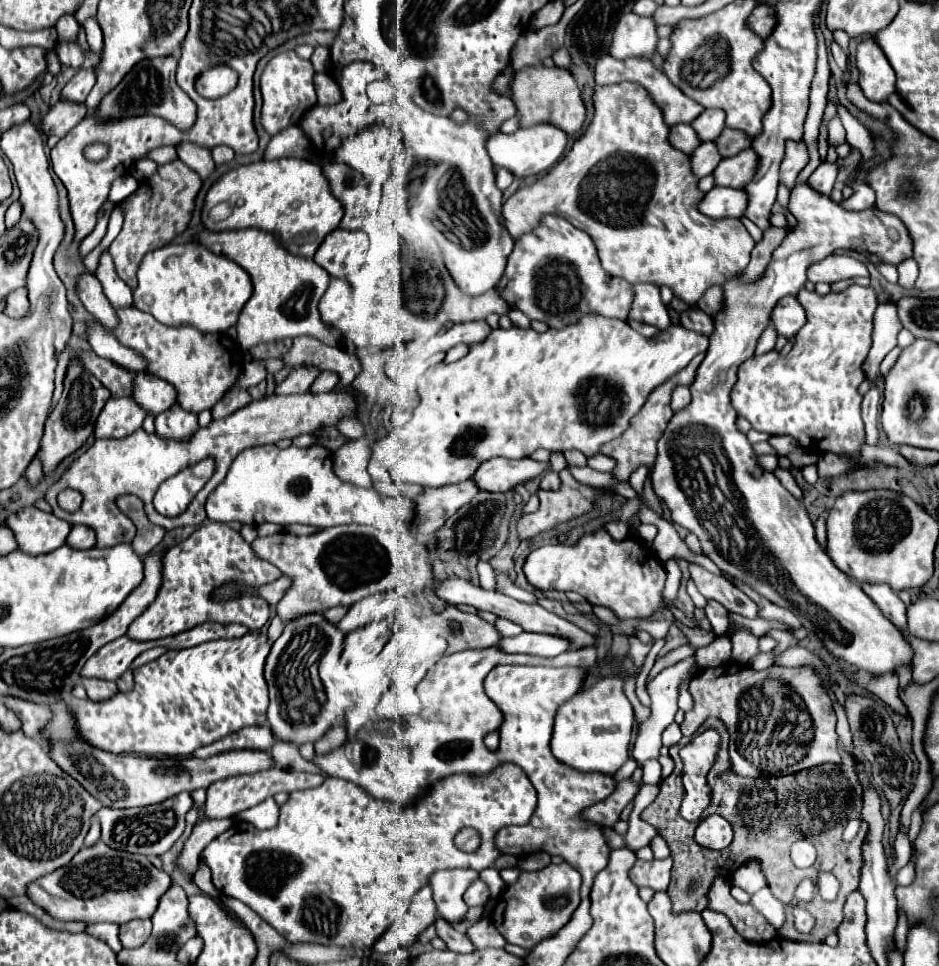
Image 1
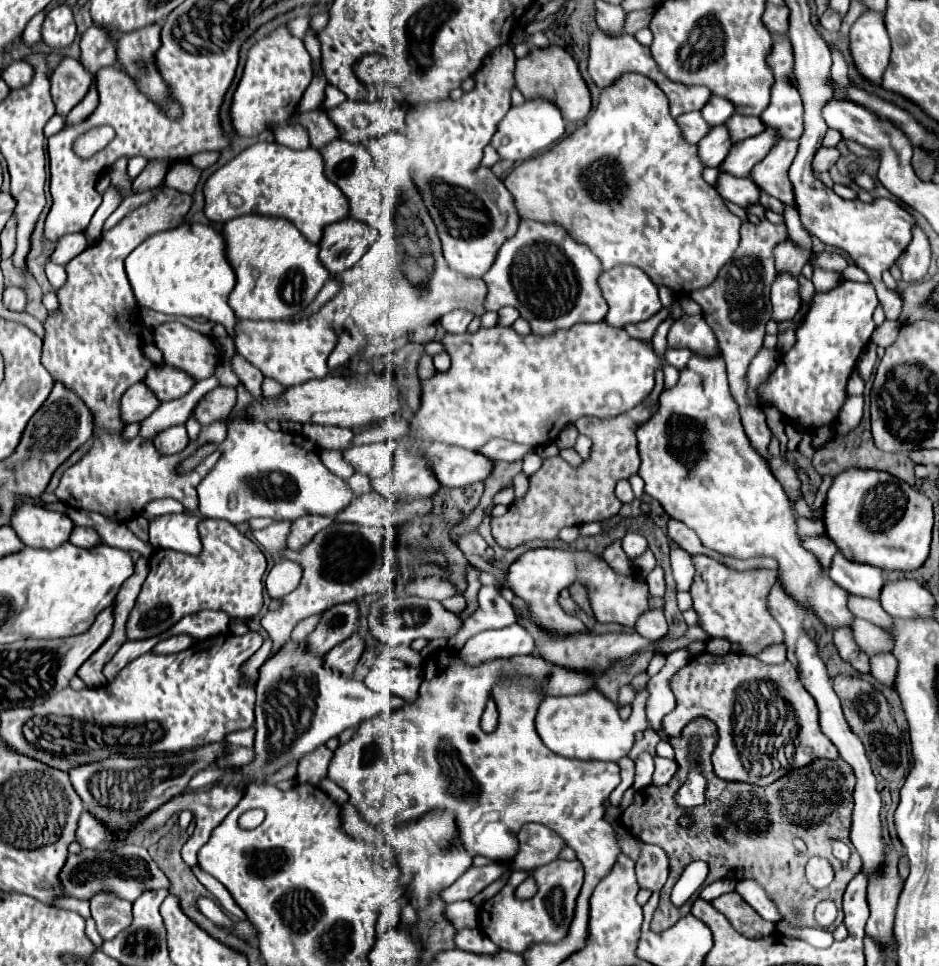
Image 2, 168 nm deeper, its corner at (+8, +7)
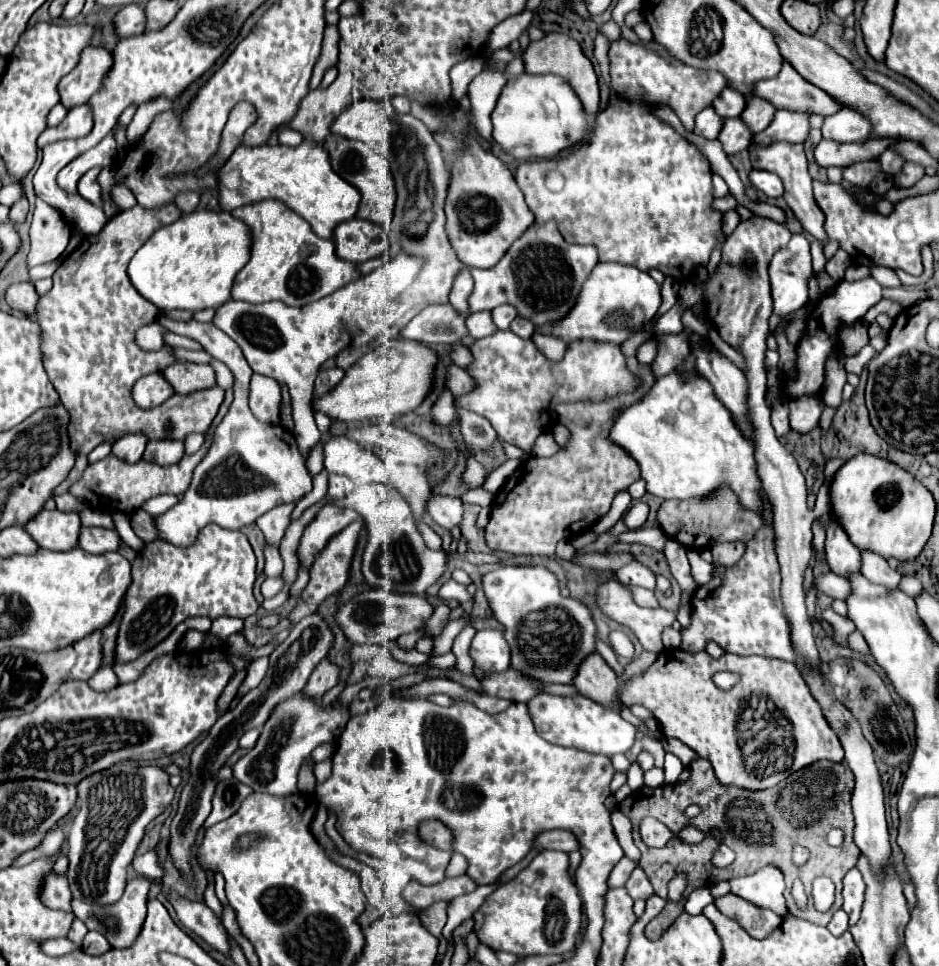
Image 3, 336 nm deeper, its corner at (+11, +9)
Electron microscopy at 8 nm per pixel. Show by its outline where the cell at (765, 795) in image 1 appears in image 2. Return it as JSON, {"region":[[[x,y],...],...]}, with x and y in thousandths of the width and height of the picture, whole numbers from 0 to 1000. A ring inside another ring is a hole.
{"region":[[[741,743],[739,747],[728,754],[728,760],[724,766],[712,764],[712,769],[718,774],[722,795],[718,805],[709,814],[690,814],[677,820],[675,830],[662,841],[662,855],[679,870],[688,874],[699,874],[707,878],[711,890],[714,890],[714,903],[711,911],[703,923],[703,936],[696,944],[692,961],[696,965],[707,965],[714,959],[718,959],[726,948],[735,944],[737,934],[741,932],[741,925],[737,932],[733,932],[726,940],[720,940],[714,934],[714,921],[724,909],[726,901],[737,890],[750,890],[756,896],[756,905],[750,913],[758,915],[763,911],[805,911],[822,932],[826,934],[831,946],[835,952],[839,952],[846,959],[865,959],[871,961],[867,952],[867,940],[875,932],[886,932],[892,938],[892,950],[886,959],[878,961],[882,965],[888,965],[890,959],[897,954],[897,925],[901,921],[901,915],[918,901],[916,884],[905,876],[905,890],[895,892],[886,886],[884,870],[892,867],[895,861],[903,861],[907,853],[907,836],[909,836],[909,812],[912,803],[907,795],[897,787],[869,787],[867,791],[860,791],[852,797],[843,797],[841,801],[833,803],[824,812],[809,816],[803,812],[790,812],[790,810],[773,810],[767,807],[756,789],[756,781],[752,781],[752,768],[760,768],[763,764],[763,752],[752,743]],[[743,766],[745,778],[743,789],[748,793],[748,801],[752,805],[752,830],[745,836],[737,836],[731,843],[739,845],[739,853],[735,857],[726,857],[722,853],[722,847],[728,843],[728,836],[720,836],[720,816],[728,812],[735,796],[735,768]],[[763,857],[769,859],[769,865],[763,863]],[[854,867],[860,876],[858,884],[848,882],[843,870]],[[863,886],[878,886],[884,890],[888,899],[888,911],[878,921],[867,921],[856,907],[856,896],[863,890]],[[846,944],[852,944],[854,948],[846,948]]]}

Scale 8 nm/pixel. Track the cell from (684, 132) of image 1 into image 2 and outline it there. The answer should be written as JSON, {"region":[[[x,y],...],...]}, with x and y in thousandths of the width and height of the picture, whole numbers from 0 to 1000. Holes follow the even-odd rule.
{"region":[[[745,116],[726,118],[720,126],[722,126],[722,130],[726,133],[728,145],[735,147],[735,149],[743,149],[743,147],[756,137],[756,130],[754,130],[754,126],[748,122]]]}

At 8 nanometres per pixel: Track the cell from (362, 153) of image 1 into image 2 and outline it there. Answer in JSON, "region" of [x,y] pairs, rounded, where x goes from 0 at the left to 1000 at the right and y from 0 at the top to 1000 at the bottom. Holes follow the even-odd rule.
{"region":[[[417,101],[392,106],[364,106],[349,116],[351,124],[364,135],[364,143],[386,149],[390,143],[411,139],[415,135],[432,135],[432,112]]]}

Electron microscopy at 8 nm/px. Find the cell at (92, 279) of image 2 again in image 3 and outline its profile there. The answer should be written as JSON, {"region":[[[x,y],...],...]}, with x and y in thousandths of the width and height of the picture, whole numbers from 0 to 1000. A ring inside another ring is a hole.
{"region":[[[180,209],[176,213],[167,215],[150,215],[148,211],[125,219],[116,230],[110,234],[110,238],[101,244],[91,244],[86,255],[78,259],[61,277],[56,284],[56,298],[42,308],[39,313],[39,325],[37,331],[44,340],[44,366],[46,366],[46,379],[50,383],[50,389],[59,404],[63,406],[65,416],[76,427],[76,439],[73,439],[73,451],[78,458],[78,464],[82,470],[95,470],[101,462],[105,462],[112,455],[125,455],[131,449],[137,447],[152,447],[163,453],[188,453],[195,455],[203,447],[220,447],[227,433],[233,427],[233,420],[240,412],[240,404],[228,400],[223,403],[206,406],[201,409],[185,408],[171,420],[160,424],[150,424],[140,414],[140,402],[144,393],[159,385],[169,385],[186,371],[182,369],[182,360],[171,360],[167,364],[150,362],[144,356],[144,344],[161,335],[167,329],[167,319],[161,313],[154,313],[146,300],[142,300],[142,294],[135,288],[135,273],[140,265],[146,261],[146,257],[152,255],[152,251],[171,234],[182,232],[193,226],[193,217]]]}

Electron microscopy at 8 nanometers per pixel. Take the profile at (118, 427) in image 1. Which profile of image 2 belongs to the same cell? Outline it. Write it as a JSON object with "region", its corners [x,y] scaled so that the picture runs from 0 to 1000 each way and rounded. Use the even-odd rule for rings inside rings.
{"region":[[[147,395],[147,398],[138,400],[130,410],[130,416],[128,416],[130,435],[134,439],[151,437],[168,420],[170,420],[170,414],[166,412],[166,408],[162,408],[162,404],[153,395]]]}

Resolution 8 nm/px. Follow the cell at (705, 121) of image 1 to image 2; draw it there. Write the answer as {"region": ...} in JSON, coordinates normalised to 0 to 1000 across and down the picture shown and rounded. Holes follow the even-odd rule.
{"region":[[[758,99],[754,104],[754,108],[748,112],[750,124],[754,124],[754,128],[758,128],[758,130],[771,128],[780,118],[782,118],[780,106],[775,106],[775,104],[767,101],[767,99]]]}

